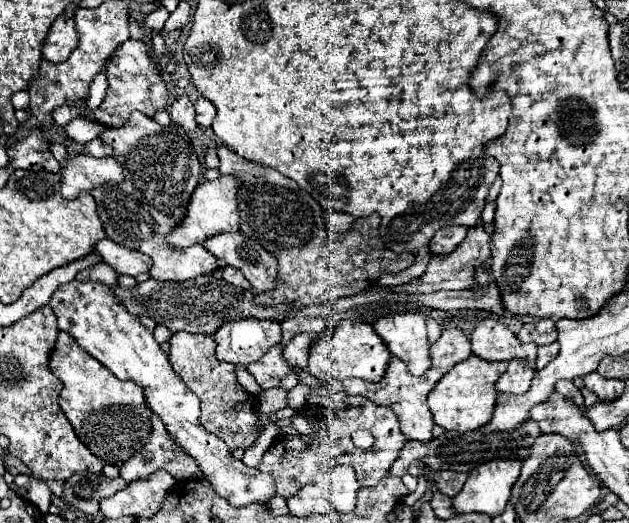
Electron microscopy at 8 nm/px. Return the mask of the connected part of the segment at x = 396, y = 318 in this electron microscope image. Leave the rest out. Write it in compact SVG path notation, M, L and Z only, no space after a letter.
M389 312L373 322L375 332L385 340L391 354L409 366L413 376L421 376L431 366L425 318L419 312Z

